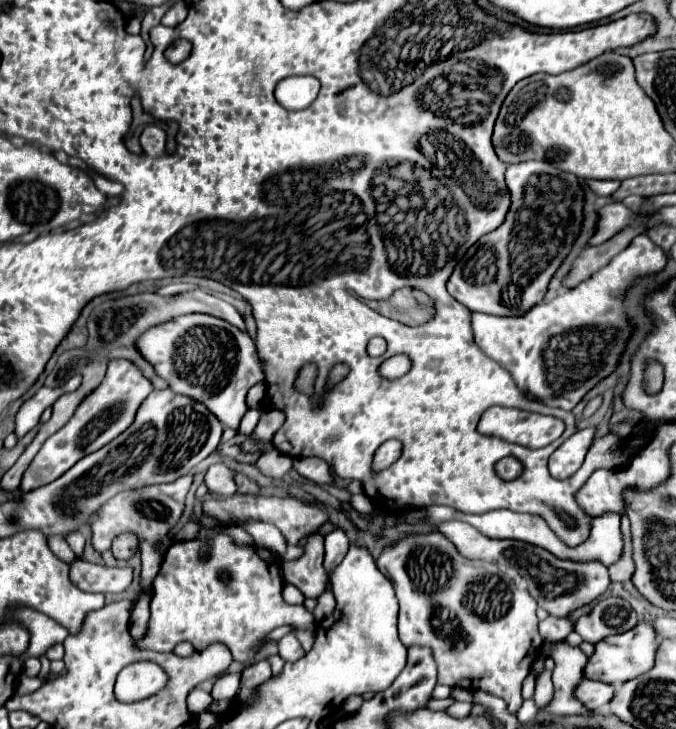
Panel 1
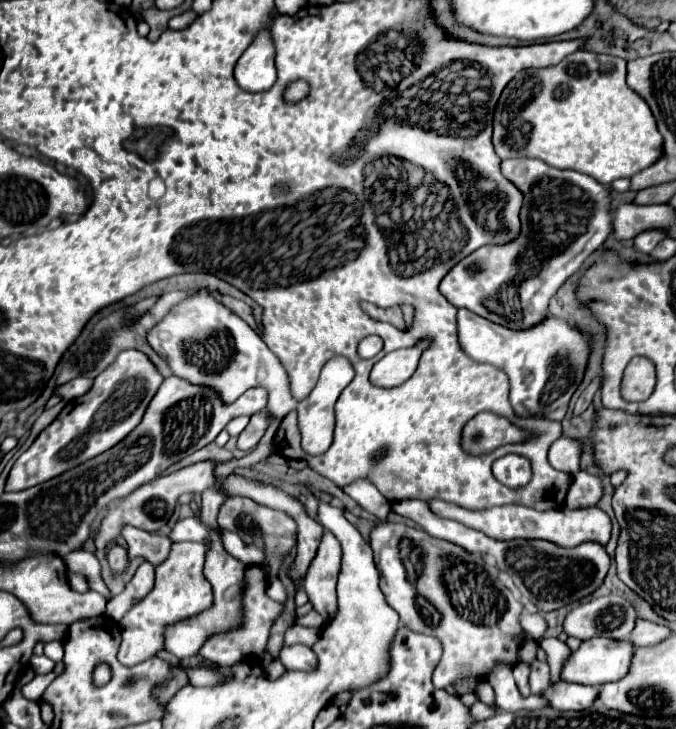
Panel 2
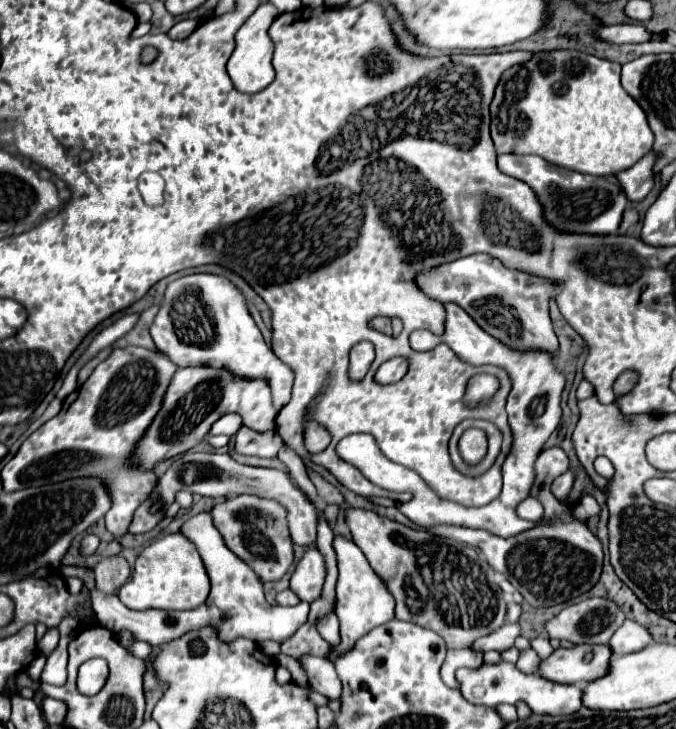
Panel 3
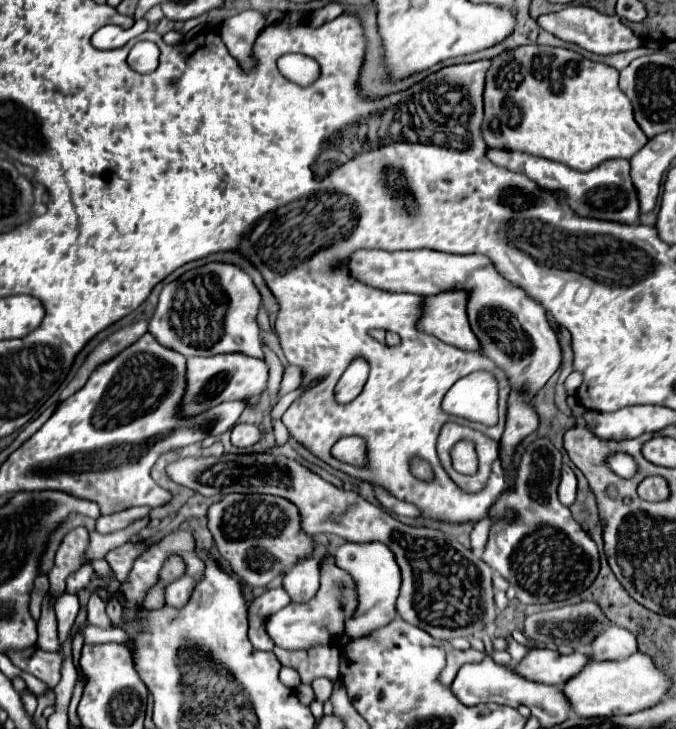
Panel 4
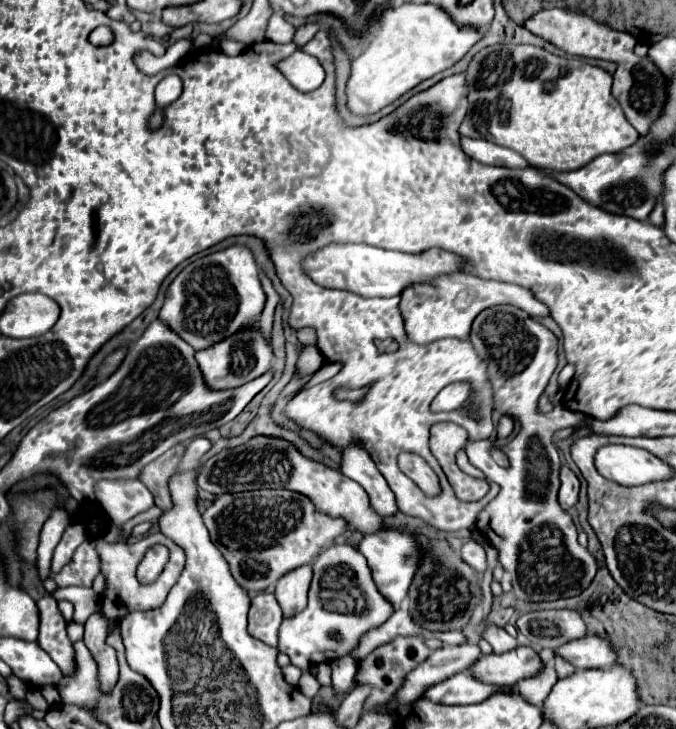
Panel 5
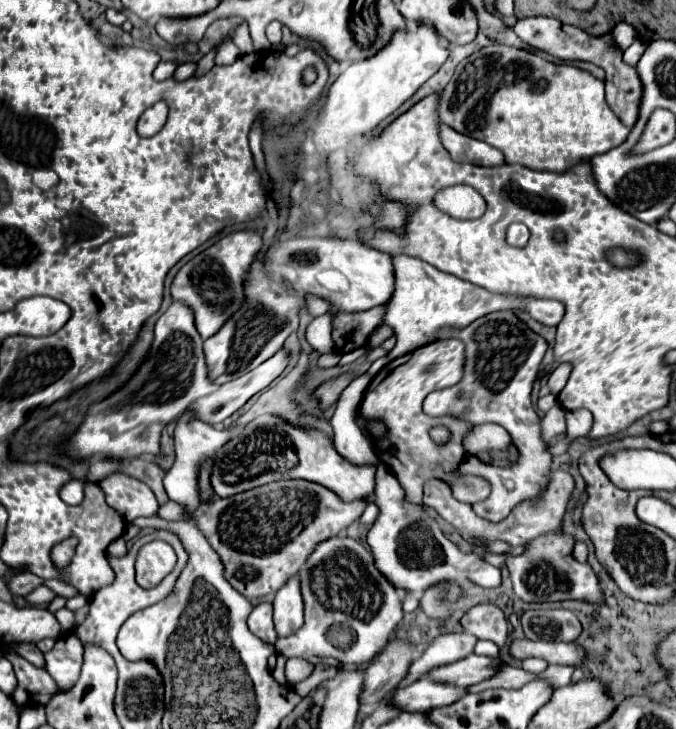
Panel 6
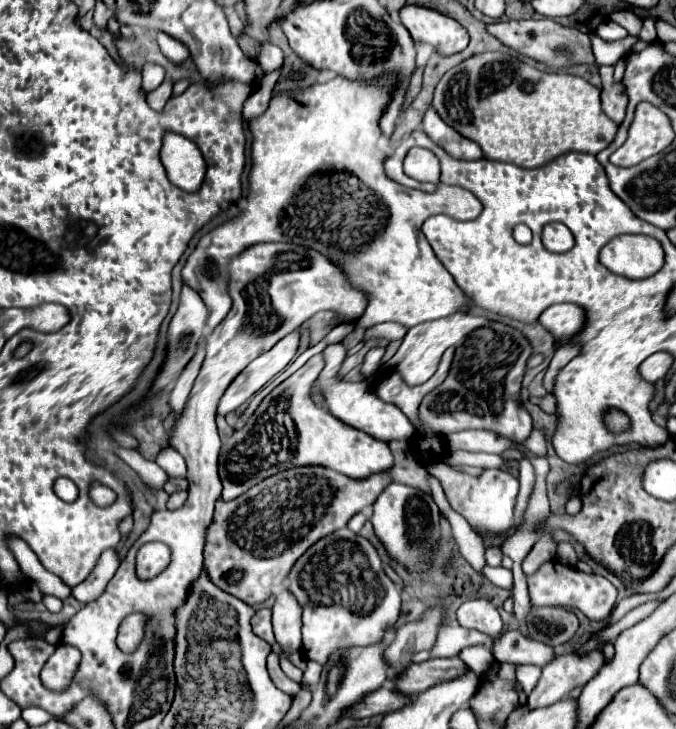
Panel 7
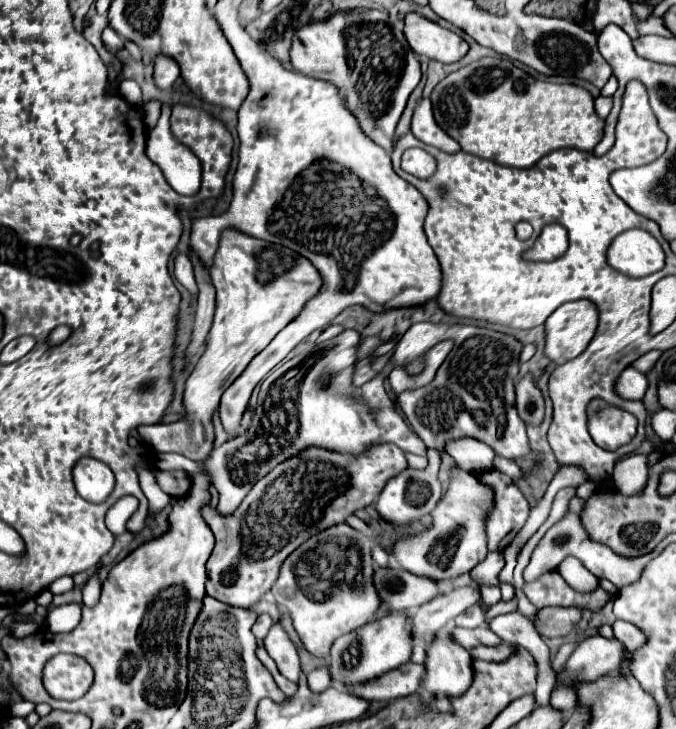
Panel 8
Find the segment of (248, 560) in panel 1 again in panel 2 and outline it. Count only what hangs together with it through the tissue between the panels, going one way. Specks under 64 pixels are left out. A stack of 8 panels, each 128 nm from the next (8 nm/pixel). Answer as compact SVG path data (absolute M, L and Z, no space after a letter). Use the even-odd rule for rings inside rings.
M174 542L174 544L172 544L168 558L155 568L154 588L148 592L148 596L144 596L144 600L138 600L138 602L124 614L124 618L118 622L122 630L122 641L118 651L120 664L124 664L124 666L134 666L134 664L138 664L138 662L148 660L150 656L154 656L158 650L164 648L164 646L162 646L162 636L160 636L164 624L172 624L172 622L176 622L176 620L194 616L194 614L206 610L206 608L212 604L212 588L210 588L210 582L208 582L208 580L204 578L204 574L202 574L204 550L206 550L204 544L198 544L198 542ZM250 566L246 570L246 592L244 592L244 624L228 634L222 636L212 636L208 640L208 644L204 644L200 648L200 656L204 656L206 660L214 662L214 664L236 664L238 660L242 660L244 656L260 656L266 650L266 642L268 642L268 630L274 622L274 618L280 614L282 604L274 602L266 596L266 572L260 566Z

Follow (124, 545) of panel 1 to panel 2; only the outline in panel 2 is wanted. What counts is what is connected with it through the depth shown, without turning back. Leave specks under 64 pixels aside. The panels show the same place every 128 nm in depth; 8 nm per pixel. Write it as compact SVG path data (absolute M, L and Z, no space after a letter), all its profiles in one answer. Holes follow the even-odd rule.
M112 546L108 550L108 564L114 574L124 574L128 570L128 552L124 546Z

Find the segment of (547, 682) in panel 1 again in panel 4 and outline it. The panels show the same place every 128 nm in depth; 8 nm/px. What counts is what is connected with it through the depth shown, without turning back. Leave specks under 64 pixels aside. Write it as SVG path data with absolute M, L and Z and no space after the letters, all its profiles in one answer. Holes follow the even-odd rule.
M506 636L506 642L508 642L506 652L512 656L512 662L514 662L514 664L516 664L516 662L520 662L520 660L524 658L524 654L526 654L526 648L524 648L522 644L518 644L512 636Z

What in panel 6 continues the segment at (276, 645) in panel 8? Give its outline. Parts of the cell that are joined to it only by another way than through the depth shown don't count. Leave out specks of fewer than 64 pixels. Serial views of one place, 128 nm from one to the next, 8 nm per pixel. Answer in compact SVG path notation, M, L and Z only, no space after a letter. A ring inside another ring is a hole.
M292 576L278 592L274 600L274 626L280 638L292 636L304 624L304 604L300 596L300 582ZM288 660L288 662L286 662L286 678L288 678L292 684L298 684L298 682L304 680L310 672L312 672L312 664L308 664L306 660Z

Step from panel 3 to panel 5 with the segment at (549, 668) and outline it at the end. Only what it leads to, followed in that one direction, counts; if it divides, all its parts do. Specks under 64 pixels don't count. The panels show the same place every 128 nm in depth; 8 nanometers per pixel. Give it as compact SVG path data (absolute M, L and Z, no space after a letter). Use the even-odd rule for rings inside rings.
M514 648L504 654L486 654L478 658L468 672L484 684L508 684L514 686L518 680L536 674L542 668L538 654L532 648Z

